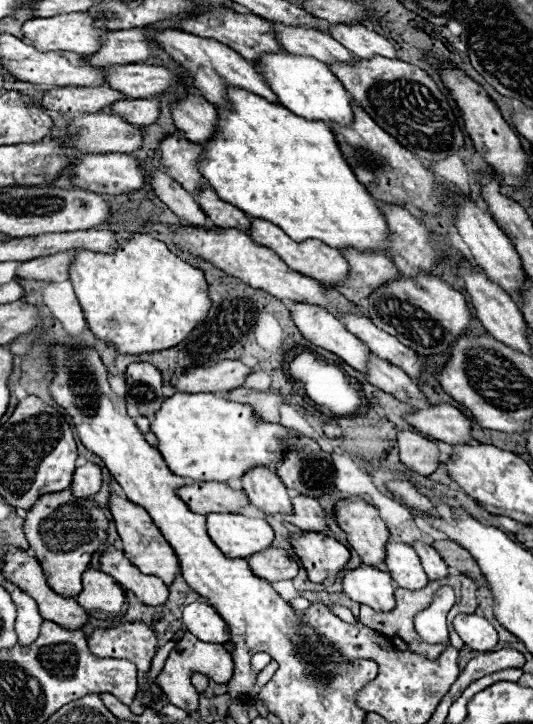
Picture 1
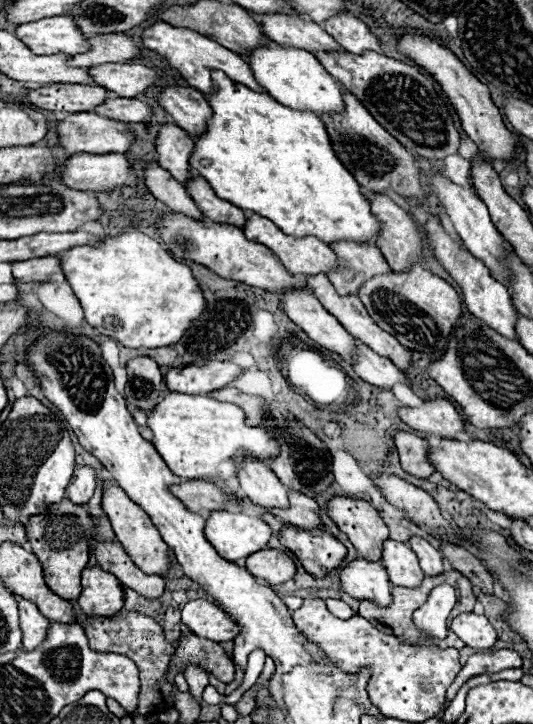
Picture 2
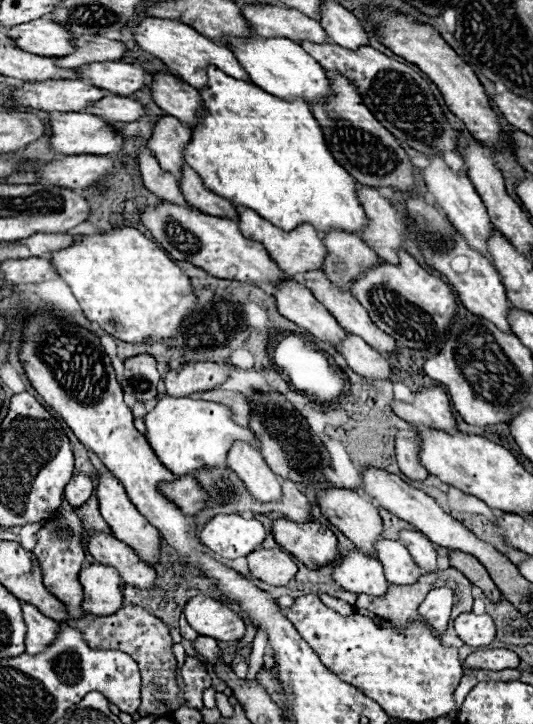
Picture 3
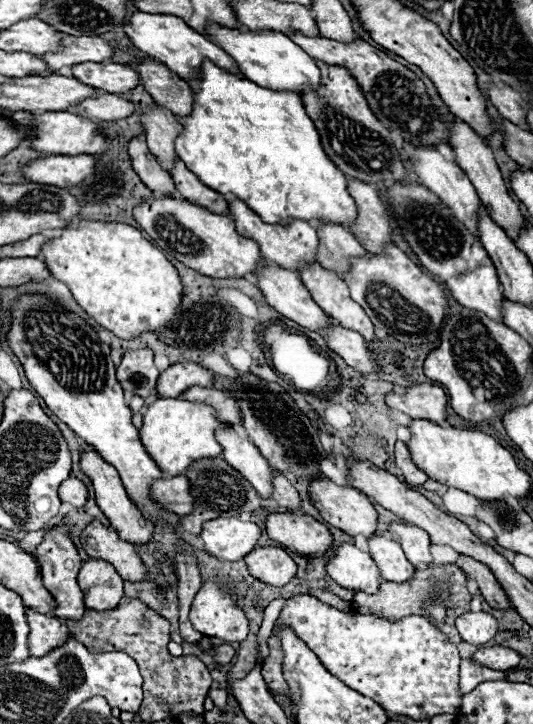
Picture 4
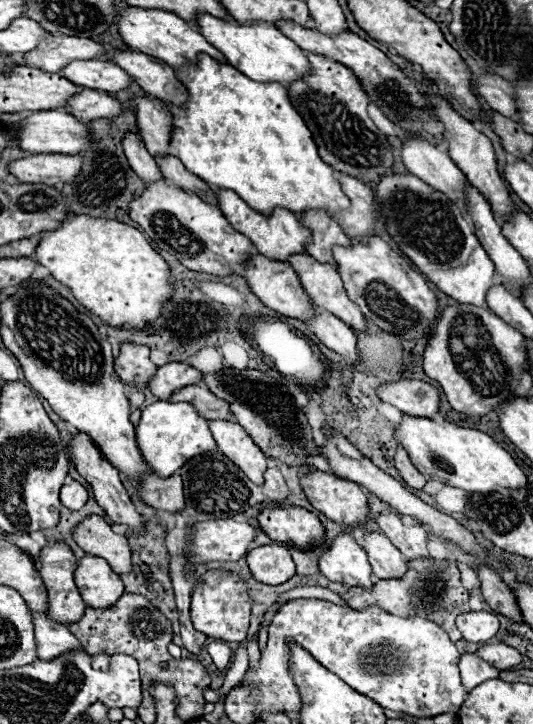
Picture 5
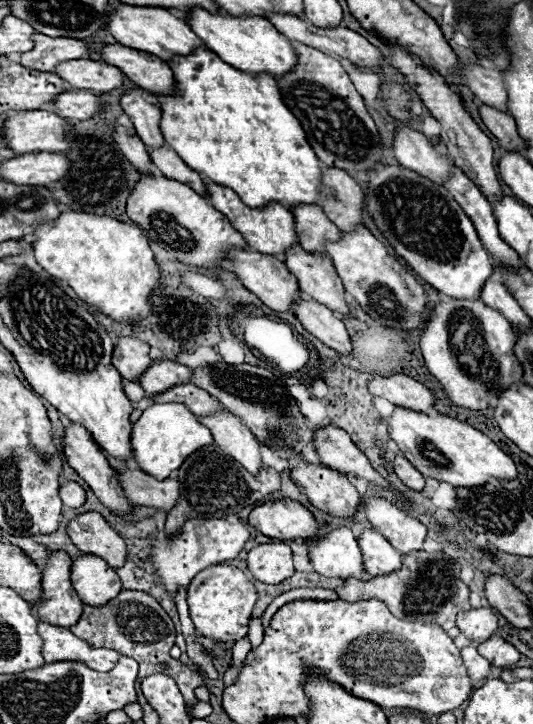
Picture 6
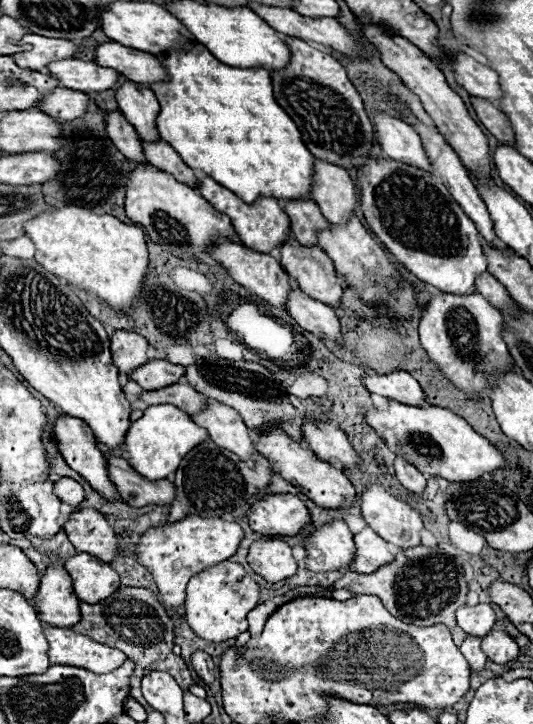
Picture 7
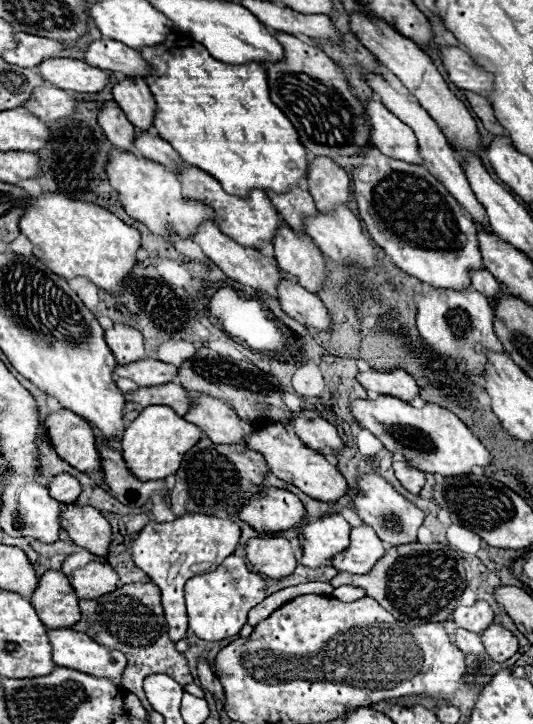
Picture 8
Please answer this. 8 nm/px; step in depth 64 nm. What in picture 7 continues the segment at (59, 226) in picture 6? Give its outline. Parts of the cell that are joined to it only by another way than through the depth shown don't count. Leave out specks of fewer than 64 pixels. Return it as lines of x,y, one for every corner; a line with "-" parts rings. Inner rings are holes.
48,202
46,212
40,216
34,216
24,224
26,234
32,238
36,246
36,262
42,264
48,272
54,276
66,280
68,284
94,292
100,300
104,300
114,310
128,310
130,300
136,298
140,292
140,282
144,278
146,266
148,266
148,250
144,242
144,232
138,226
130,226
120,222
116,216
98,212
94,208
84,208
76,204
64,204
64,202

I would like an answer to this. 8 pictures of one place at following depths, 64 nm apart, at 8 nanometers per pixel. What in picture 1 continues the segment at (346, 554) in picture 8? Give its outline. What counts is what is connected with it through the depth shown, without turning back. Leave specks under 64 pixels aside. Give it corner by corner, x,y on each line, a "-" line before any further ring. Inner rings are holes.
400,542
386,544
386,560
384,560
392,580
396,586
406,590
420,590
426,586
428,576
420,564
418,554
412,546

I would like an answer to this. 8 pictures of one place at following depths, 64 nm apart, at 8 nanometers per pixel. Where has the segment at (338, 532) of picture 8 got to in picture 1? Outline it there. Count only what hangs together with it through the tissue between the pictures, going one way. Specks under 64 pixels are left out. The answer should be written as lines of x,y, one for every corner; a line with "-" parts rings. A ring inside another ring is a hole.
360,564
356,570
348,570
342,578
344,594
352,600
366,604
378,612
386,612
394,608
394,584
388,572

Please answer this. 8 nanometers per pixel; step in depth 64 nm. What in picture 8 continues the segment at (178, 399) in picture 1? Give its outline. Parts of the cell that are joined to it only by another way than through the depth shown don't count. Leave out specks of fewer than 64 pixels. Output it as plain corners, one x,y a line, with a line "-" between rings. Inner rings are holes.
146,406
140,416
128,424
124,436
122,436
122,456
128,466
128,470
142,482
148,480
162,480
170,474
174,474
180,466
182,456
200,440
204,438
204,432
180,418
172,408
168,406

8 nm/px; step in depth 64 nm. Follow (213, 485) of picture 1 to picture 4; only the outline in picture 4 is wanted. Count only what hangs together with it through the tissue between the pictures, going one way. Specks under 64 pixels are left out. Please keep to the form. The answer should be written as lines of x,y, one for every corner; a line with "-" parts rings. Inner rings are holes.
186,476
160,478
152,482
152,500
160,504
164,510
174,512
178,516
186,516
192,512
192,496
188,488

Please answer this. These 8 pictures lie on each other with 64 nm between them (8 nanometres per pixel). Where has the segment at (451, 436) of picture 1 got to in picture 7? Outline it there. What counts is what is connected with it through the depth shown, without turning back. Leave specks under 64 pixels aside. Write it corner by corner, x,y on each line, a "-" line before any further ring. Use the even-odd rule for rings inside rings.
402,370
392,374
366,374
362,382
368,388
368,392
398,400
402,404
416,406
420,400
424,400
420,384
408,372

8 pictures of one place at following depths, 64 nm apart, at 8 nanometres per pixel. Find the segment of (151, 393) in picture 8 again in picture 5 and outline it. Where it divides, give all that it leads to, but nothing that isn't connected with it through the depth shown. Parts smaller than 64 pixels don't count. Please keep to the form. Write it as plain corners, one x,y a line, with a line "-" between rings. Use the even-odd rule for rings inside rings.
198,384
184,386
184,388
176,390
168,400
172,400
172,402
190,402
208,420
228,420
232,416
230,406
228,406
226,400
216,398
212,392
208,392
208,388
198,386

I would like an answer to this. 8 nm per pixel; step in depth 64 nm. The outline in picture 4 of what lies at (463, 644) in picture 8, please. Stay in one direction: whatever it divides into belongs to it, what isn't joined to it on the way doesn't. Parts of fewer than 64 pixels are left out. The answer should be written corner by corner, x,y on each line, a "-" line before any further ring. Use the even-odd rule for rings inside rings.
466,658
460,662
460,694
472,692
472,688
476,688
486,680
504,680
504,678
506,678
506,672
498,672
484,664
476,664
476,660
472,658

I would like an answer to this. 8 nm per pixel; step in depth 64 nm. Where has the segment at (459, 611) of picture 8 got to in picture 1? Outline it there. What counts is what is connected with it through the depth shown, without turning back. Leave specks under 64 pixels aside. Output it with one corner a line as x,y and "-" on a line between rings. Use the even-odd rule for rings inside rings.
458,614
452,622
456,634
464,640
466,646
478,652
488,652
496,646
498,634
484,616
476,614

